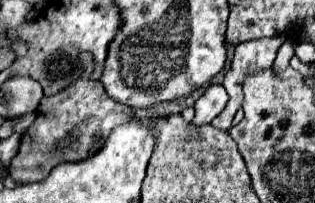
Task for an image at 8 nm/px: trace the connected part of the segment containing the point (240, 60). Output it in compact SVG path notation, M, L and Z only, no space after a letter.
M286 36L276 38L262 38L262 40L250 40L236 46L236 54L232 60L232 66L224 78L224 88L230 94L228 106L212 120L212 126L218 130L228 130L232 126L232 118L242 106L242 82L244 76L256 70L266 70L272 66L278 48L284 44Z

